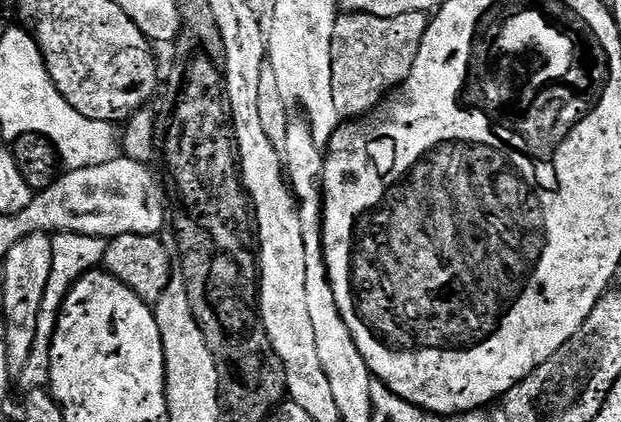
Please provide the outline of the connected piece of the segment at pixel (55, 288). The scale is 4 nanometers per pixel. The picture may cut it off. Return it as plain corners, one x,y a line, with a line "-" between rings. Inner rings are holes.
72,232
56,233
53,237
53,260
49,282
45,288
44,300
41,302
38,316
38,328
34,348
22,371
19,379
25,386
24,389
46,387
51,380
51,353
52,335
55,333
56,318
59,316
60,306
67,297
68,291
84,275
102,265
108,241
104,237
77,235

